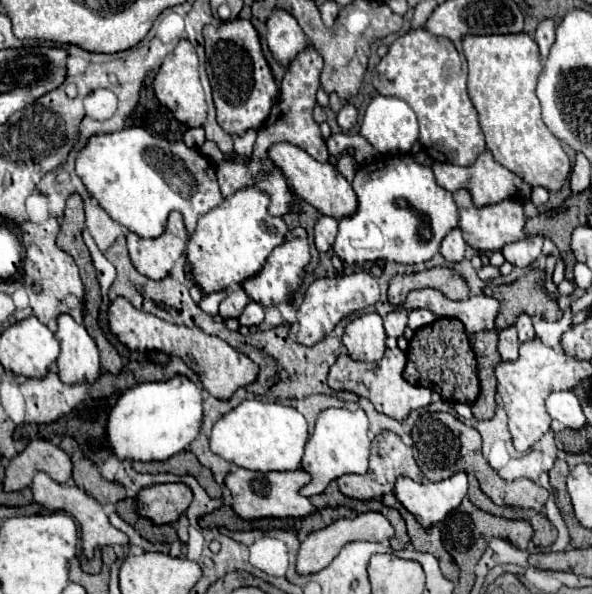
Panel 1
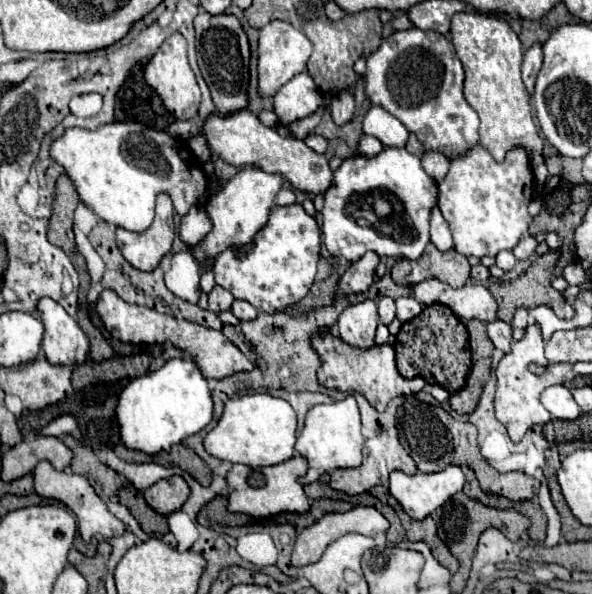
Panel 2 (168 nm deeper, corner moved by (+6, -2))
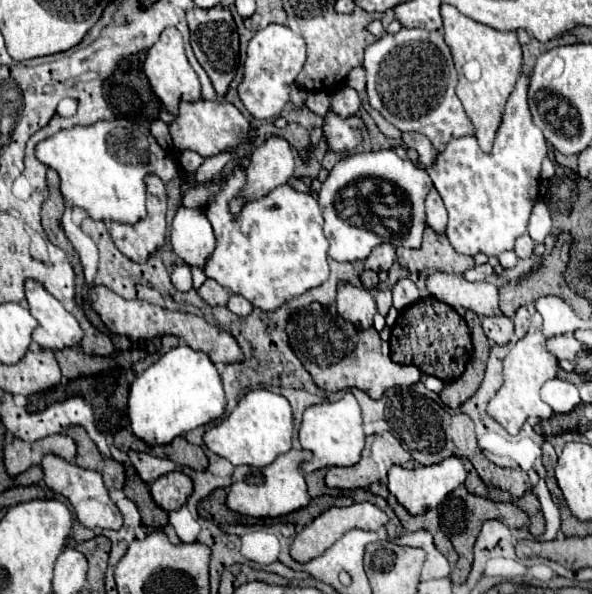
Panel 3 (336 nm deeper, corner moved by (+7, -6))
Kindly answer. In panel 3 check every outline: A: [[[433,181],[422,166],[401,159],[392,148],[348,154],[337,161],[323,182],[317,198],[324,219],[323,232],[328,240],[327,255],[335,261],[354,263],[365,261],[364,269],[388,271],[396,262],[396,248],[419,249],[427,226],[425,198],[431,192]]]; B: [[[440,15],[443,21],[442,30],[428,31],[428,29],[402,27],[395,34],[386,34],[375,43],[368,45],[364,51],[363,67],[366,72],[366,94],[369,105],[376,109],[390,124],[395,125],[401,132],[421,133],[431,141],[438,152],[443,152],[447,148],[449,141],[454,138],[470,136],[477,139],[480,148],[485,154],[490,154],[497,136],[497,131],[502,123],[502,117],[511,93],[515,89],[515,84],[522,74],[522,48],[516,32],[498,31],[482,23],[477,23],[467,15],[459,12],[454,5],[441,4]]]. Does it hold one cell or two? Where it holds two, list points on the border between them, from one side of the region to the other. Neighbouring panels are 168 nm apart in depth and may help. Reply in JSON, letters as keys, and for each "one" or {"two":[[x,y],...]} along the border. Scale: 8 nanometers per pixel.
{"A":{"two":[[395,248],[391,244],[381,243],[363,259]]},"B":{"two":[[441,31],[458,75],[455,94],[474,127],[473,136]]}}

